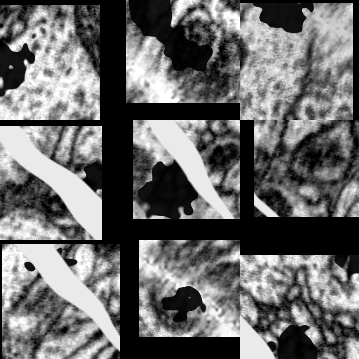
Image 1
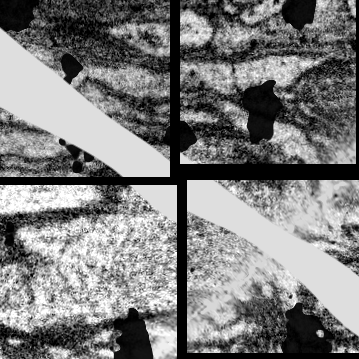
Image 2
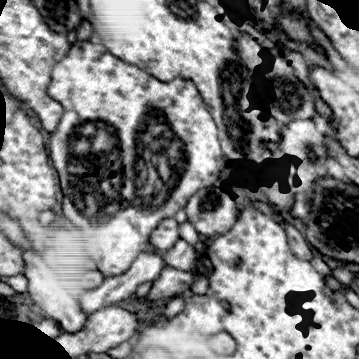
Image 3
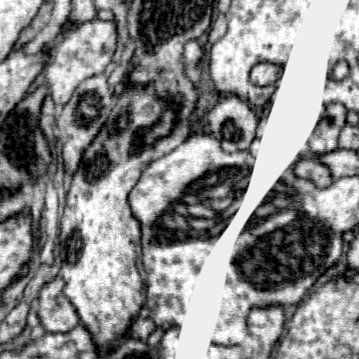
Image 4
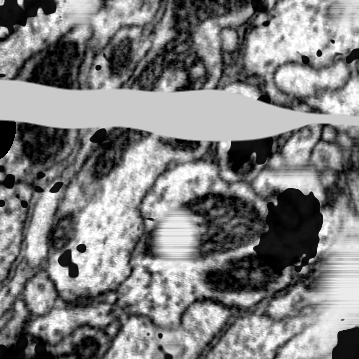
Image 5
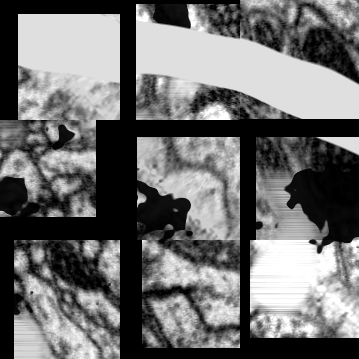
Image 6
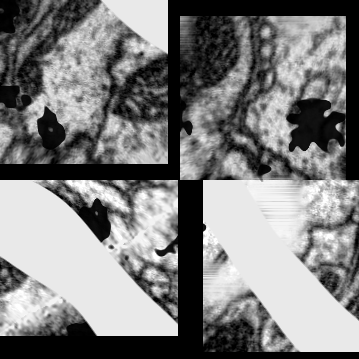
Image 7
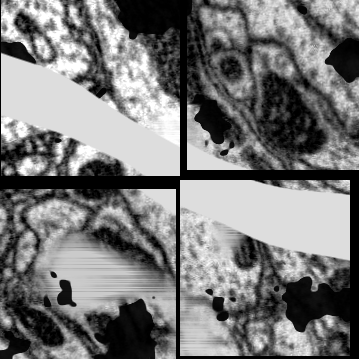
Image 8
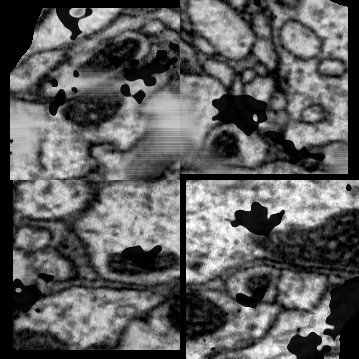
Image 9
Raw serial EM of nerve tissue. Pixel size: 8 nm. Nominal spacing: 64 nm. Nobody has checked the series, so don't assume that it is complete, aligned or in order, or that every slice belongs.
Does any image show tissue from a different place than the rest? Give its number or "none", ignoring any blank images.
2

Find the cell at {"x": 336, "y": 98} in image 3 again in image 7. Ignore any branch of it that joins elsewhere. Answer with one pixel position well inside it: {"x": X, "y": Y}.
{"x": 333, "y": 246}

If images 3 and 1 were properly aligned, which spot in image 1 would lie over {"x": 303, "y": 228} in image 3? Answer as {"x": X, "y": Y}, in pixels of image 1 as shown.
{"x": 337, "y": 190}

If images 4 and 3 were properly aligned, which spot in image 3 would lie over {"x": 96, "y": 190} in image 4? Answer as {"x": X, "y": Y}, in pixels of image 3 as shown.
{"x": 219, "y": 64}

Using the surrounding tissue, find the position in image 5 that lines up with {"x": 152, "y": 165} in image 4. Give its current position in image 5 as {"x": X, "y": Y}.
{"x": 162, "y": 179}

